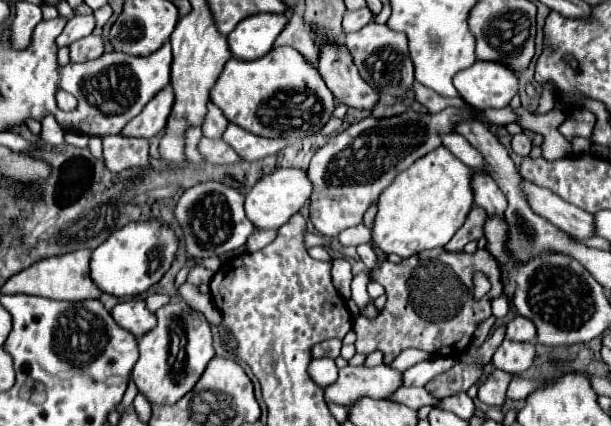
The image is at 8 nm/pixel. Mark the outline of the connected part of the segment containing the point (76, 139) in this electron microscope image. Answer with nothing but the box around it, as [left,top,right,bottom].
[65,132,89,148]

